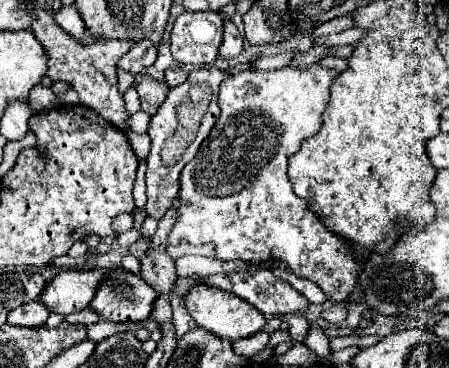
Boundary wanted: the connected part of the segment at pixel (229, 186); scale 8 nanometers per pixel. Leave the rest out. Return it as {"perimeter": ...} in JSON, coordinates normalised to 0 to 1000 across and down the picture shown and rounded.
{"perimeter":[[[695,171],[686,182],[650,182],[650,177],[637,177],[628,188],[606,188],[606,193],[566,193],[566,188],[552,188],[552,193],[535,193],[535,198],[517,198],[508,204],[494,231],[490,231],[490,253],[486,253],[486,291],[490,291],[490,318],[481,329],[481,340],[472,345],[468,367],[454,378],[454,389],[445,394],[441,416],[432,421],[432,432],[423,443],[414,443],[414,454],[405,459],[405,481],[401,481],[401,563],[396,563],[396,601],[383,622],[383,633],[374,639],[374,660],[379,666],[396,666],[401,655],[419,655],[423,666],[454,666],[454,660],[477,660],[477,677],[481,677],[481,693],[490,704],[539,704],[539,709],[552,709],[552,715],[584,715],[584,709],[633,709],[664,753],[677,753],[677,758],[690,758],[699,764],[722,796],[731,813],[739,818],[766,818],[775,813],[775,802],[784,796],[788,774],[793,774],[793,758],[797,758],[797,736],[802,736],[802,715],[788,709],[780,677],[775,677],[775,655],[766,649],[748,649],[744,633],[735,633],[731,622],[722,622],[722,611],[713,611],[713,595],[686,568],[686,557],[677,557],[677,546],[668,546],[655,519],[650,519],[650,497],[637,476],[641,465],[641,432],[646,421],[655,421],[673,383],[704,367],[713,356],[713,313],[717,302],[726,296],[731,285],[731,269],[735,269],[735,231],[744,226],[744,215],[753,209],[757,198],[748,188],[726,188],[717,182],[713,171]]]}

